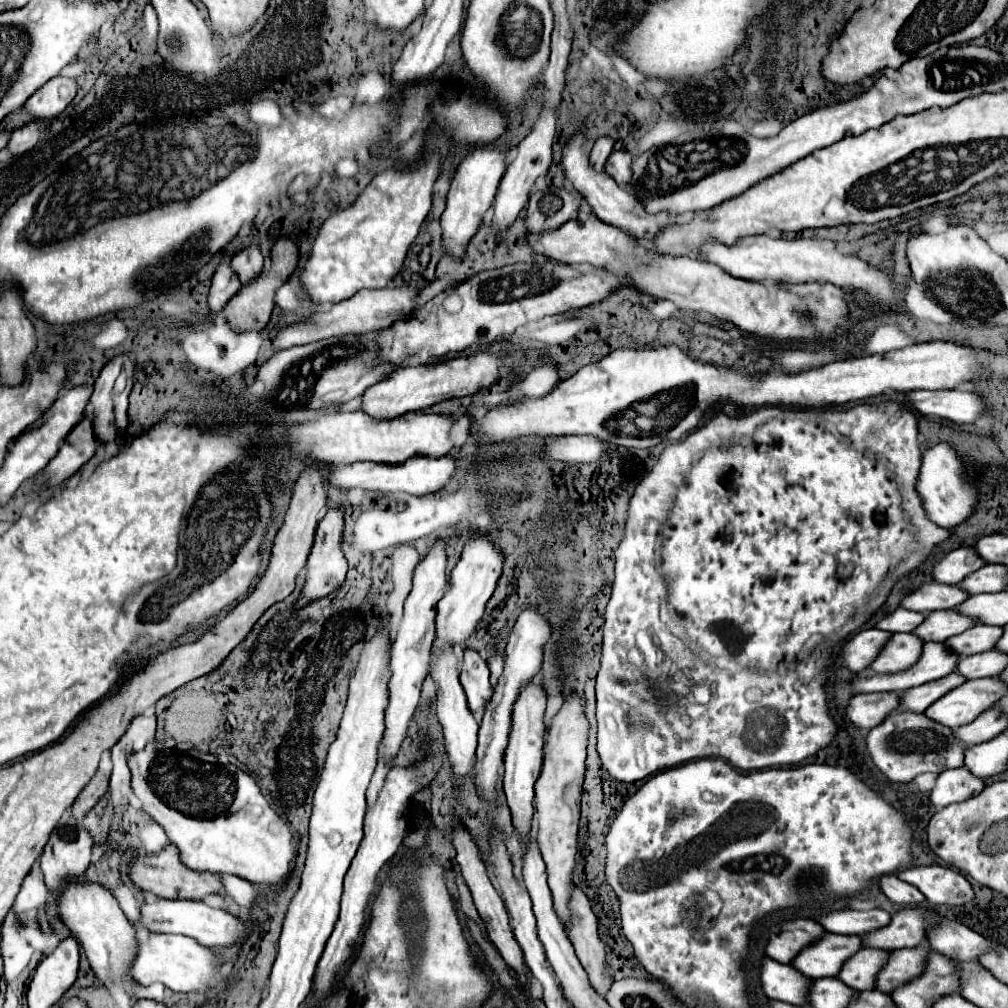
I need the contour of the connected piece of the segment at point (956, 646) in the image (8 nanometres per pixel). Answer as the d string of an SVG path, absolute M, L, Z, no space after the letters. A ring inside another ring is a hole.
M971 627L967 631L963 631L961 635L953 635L945 641L945 645L957 653L959 657L967 657L967 655L975 655L975 653L983 653L995 647L995 639L999 639L999 635L1003 633L1001 627Z

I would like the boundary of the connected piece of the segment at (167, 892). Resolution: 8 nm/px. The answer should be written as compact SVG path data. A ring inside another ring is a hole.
M167 845L161 853L155 855L143 855L133 859L129 867L129 875L137 887L143 891L155 893L163 899L193 899L201 901L207 895L215 895L223 889L221 875L197 875L197 871L191 871L187 865L181 863L179 849L175 845Z

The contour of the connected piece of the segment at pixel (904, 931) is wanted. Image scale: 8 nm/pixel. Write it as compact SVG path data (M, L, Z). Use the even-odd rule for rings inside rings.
M903 909L891 917L891 923L875 929L871 933L859 935L861 945L869 949L895 951L903 947L917 947L923 943L923 919L919 919L919 909Z

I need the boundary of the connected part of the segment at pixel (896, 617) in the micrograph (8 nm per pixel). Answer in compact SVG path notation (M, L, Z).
M903 607L895 609L891 615L883 617L881 621L875 623L877 629L883 629L883 631L889 631L889 633L895 633L895 631L913 631L925 617L921 613L915 613L915 611L907 611Z

